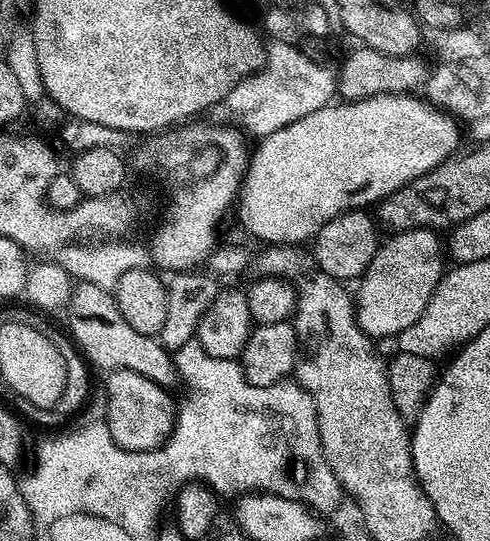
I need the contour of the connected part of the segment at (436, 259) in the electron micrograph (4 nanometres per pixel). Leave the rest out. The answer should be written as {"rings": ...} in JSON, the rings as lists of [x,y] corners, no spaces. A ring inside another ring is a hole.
{"rings":[[[407,230],[394,233],[377,247],[371,264],[356,283],[355,315],[361,331],[374,340],[392,339],[402,334],[419,316],[441,282],[443,242],[432,230]]]}

